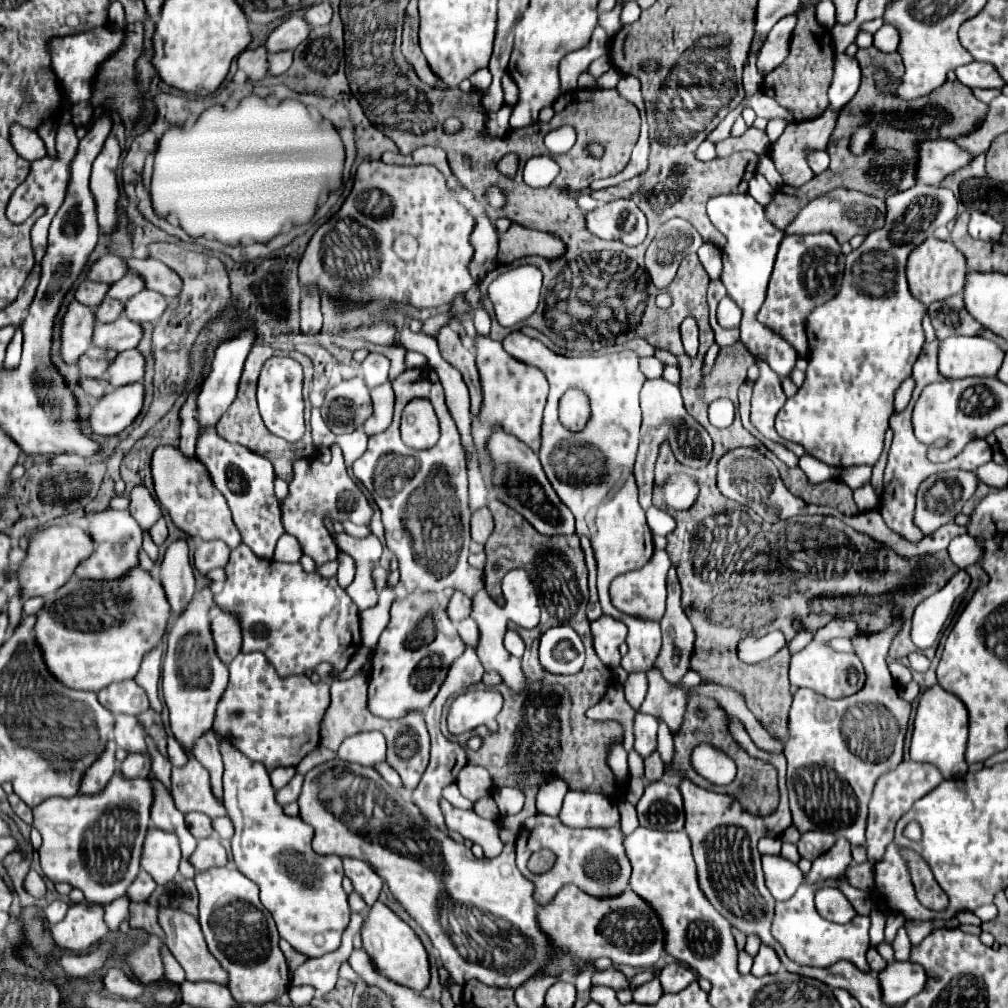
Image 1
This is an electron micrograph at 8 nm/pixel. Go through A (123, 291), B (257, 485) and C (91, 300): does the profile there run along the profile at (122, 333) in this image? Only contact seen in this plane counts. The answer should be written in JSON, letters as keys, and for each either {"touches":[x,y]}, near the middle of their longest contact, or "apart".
{"A":"apart","B":"apart","C":"apart"}

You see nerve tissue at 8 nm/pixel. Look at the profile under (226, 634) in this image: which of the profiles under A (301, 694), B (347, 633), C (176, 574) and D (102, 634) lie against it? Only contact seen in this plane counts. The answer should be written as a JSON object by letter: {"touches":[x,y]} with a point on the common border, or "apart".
{"A":{"touches":[233,658]},"B":{"touches":[236,622]},"C":"apart","D":"apart"}

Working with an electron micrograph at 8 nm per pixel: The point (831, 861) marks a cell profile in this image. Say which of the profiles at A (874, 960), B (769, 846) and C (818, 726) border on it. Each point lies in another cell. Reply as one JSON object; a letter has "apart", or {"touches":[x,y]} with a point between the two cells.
{"A":"apart","B":"apart","C":{"touches":[846,840]}}

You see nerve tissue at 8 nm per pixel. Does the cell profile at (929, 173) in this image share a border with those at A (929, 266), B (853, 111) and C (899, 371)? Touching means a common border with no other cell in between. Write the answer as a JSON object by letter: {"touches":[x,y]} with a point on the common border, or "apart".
{"A":"apart","B":{"touches":[916,151]},"C":{"touches":[927,184]}}

